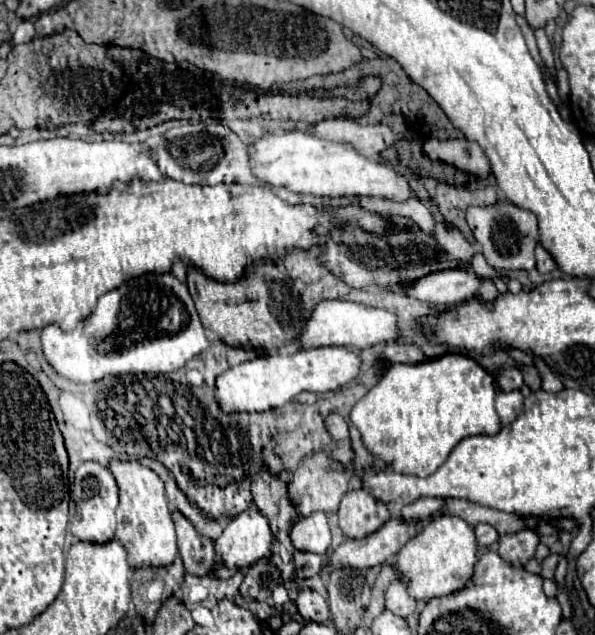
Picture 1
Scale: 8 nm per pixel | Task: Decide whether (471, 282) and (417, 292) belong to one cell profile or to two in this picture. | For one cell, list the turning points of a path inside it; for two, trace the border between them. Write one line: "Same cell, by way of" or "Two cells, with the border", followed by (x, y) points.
Same cell, by way of (470, 285)

